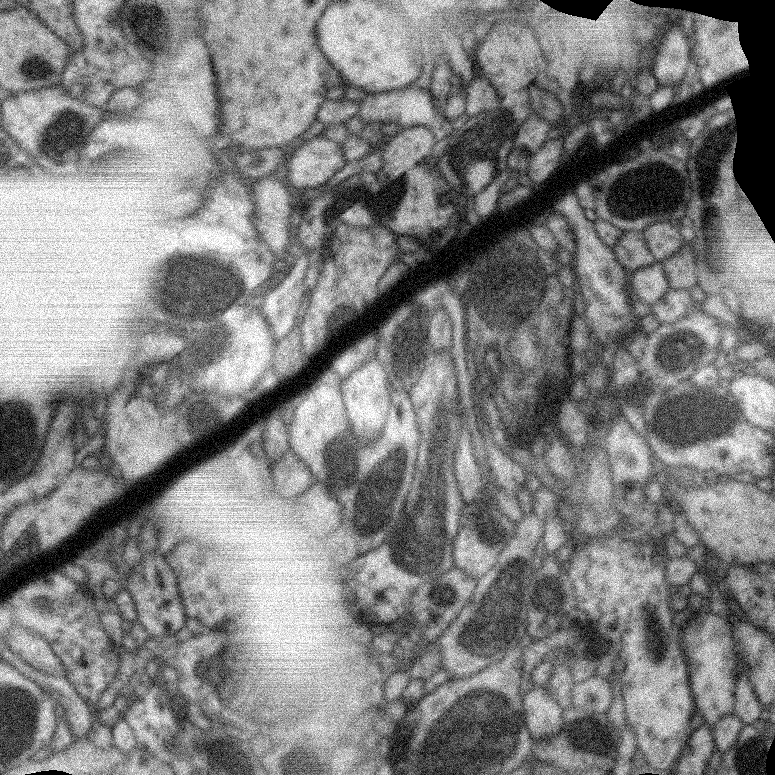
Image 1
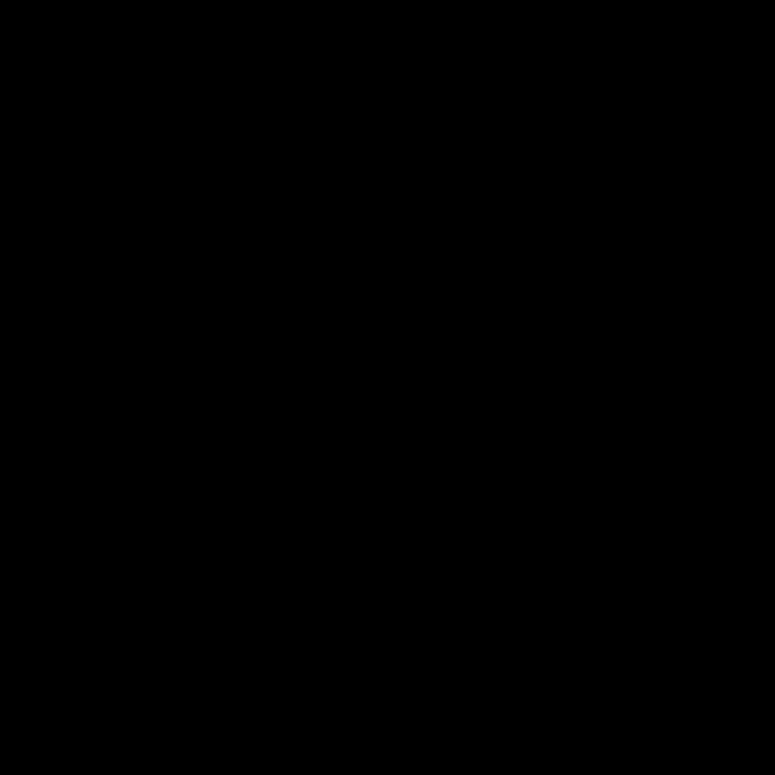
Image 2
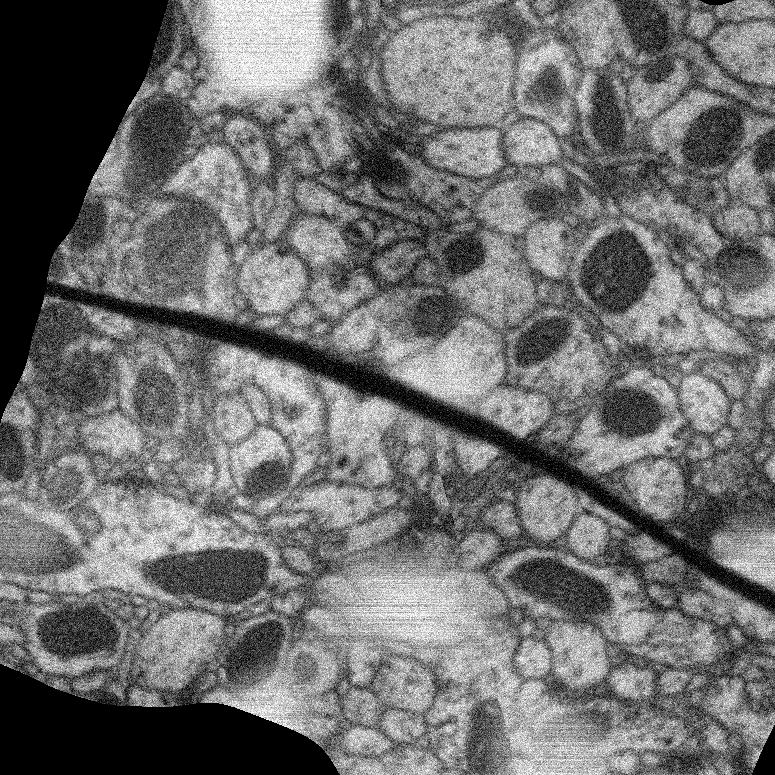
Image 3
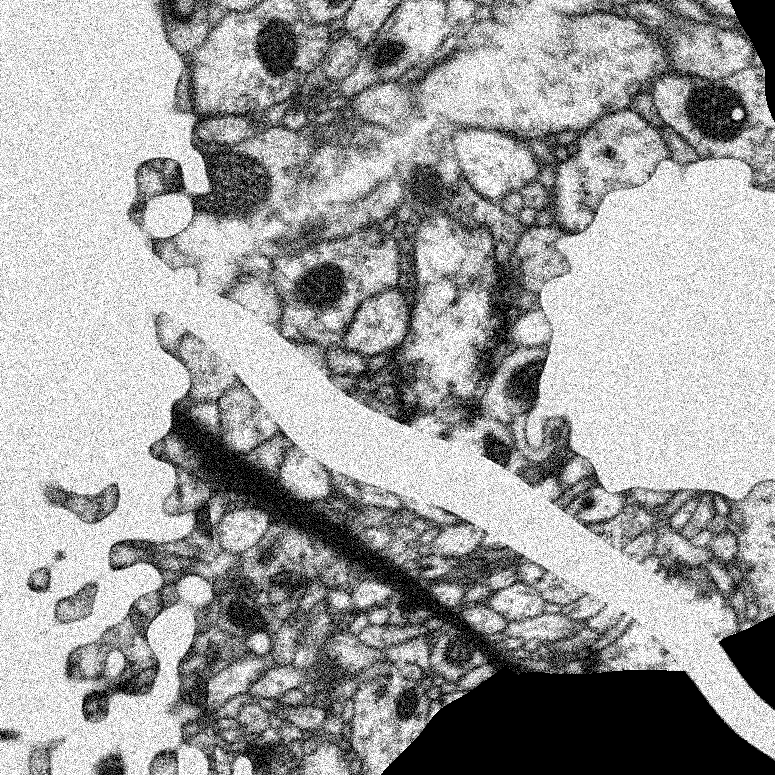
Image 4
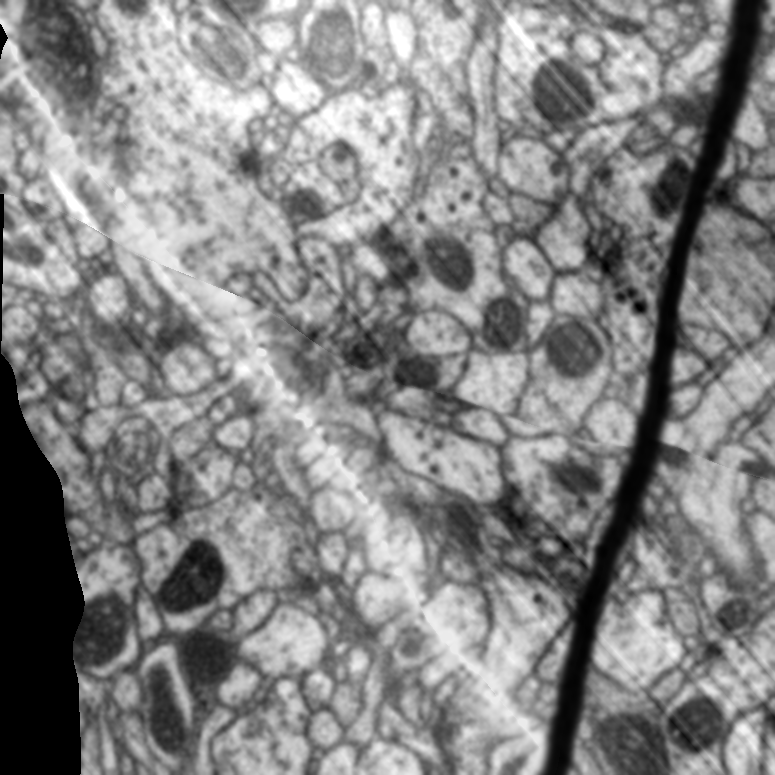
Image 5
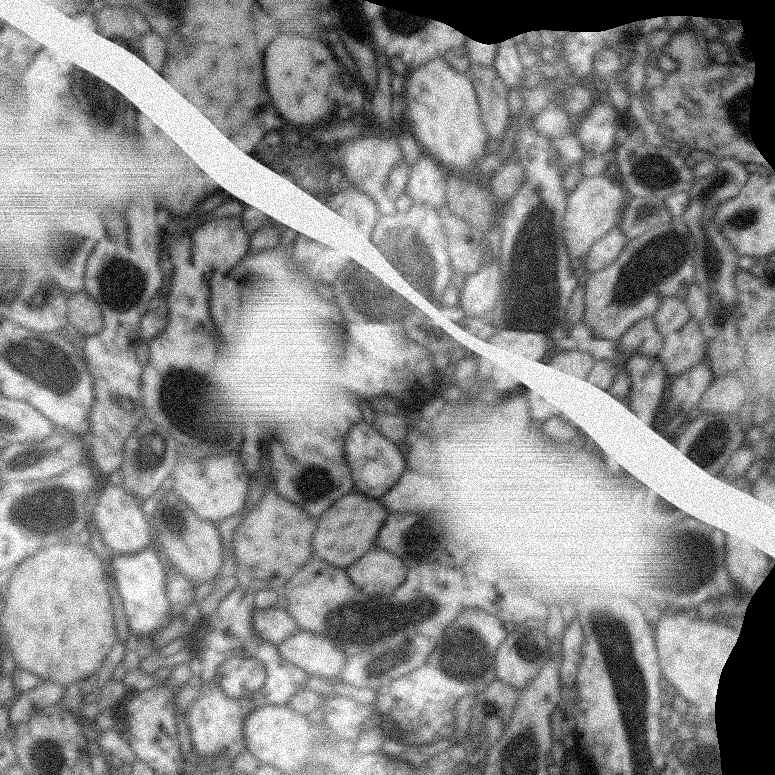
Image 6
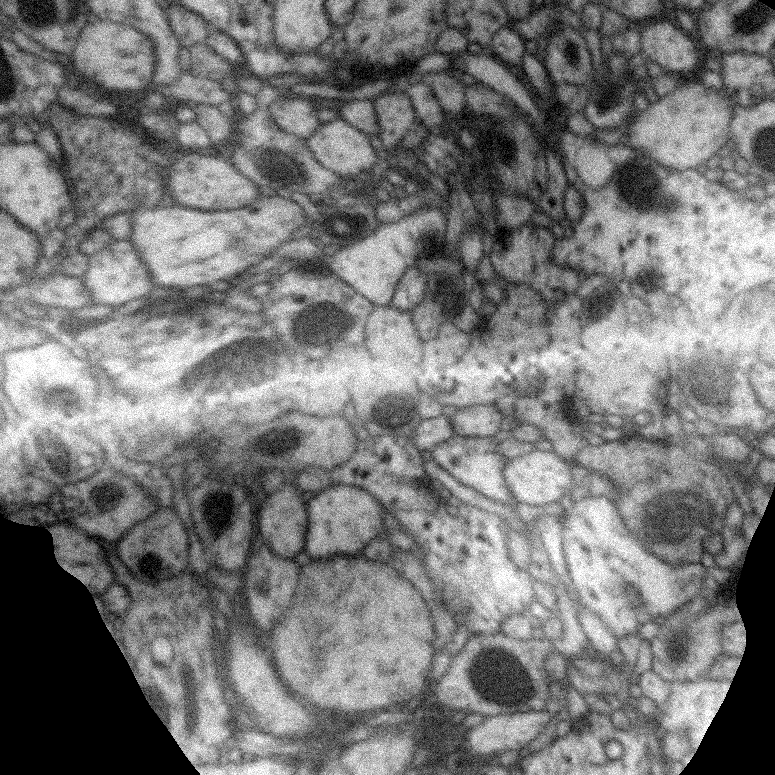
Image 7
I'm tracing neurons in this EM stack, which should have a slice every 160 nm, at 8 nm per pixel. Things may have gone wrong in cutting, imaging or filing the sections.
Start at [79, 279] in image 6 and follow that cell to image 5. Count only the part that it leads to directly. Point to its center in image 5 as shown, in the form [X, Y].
[741, 755]

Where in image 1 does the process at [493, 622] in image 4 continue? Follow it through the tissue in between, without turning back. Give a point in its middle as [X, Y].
[648, 284]

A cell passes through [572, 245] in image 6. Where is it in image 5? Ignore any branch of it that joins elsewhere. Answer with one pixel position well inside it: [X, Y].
[292, 640]

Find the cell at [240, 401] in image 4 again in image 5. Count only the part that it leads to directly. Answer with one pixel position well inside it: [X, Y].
[486, 390]

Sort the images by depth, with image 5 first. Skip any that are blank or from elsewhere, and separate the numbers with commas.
5, 7, 3, 6, 1, 4

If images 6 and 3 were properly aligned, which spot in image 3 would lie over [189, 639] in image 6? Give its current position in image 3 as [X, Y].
[384, 192]

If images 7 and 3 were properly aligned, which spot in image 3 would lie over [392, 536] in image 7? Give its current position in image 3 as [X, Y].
[428, 138]

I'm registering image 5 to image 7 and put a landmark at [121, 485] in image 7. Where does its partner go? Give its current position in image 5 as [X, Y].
[735, 536]

